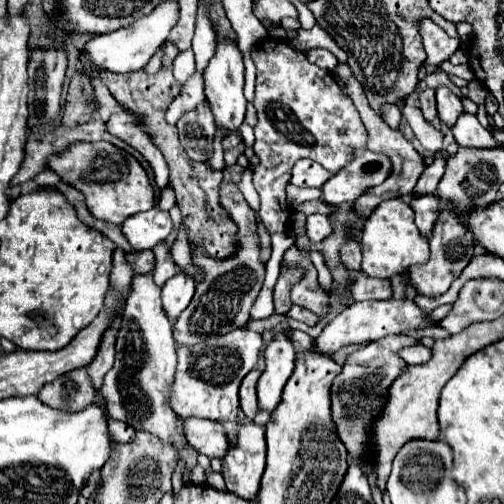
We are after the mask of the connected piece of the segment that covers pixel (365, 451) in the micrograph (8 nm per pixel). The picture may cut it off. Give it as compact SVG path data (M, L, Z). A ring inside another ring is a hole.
M385 336L381 340L369 342L367 346L355 350L347 358L343 372L335 378L333 388L331 388L333 420L335 420L341 442L347 446L347 452L355 460L369 458L369 454L371 454L369 452L369 426L379 416L379 412L387 400L387 388L407 366L399 358L397 352L403 346L413 346L413 344L417 344L417 340L411 336Z

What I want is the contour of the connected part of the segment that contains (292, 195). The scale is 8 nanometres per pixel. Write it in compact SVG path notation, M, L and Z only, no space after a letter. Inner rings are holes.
M287 186L287 202L291 202L291 206L299 206L307 200L317 200L321 196L321 190L317 188L297 188L297 186Z

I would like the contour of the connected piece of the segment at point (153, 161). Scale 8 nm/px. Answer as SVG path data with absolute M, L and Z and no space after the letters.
M121 110L119 114L113 114L109 118L107 132L113 134L115 138L127 142L129 146L133 146L149 162L149 166L155 174L155 184L163 192L167 186L167 166L163 162L163 154L159 154L159 150L155 150L151 138L147 138L147 134L143 134L137 118L133 114Z

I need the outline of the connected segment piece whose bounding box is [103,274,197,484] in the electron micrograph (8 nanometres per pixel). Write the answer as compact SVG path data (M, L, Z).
M135 276L131 294L127 300L127 306L121 316L121 326L117 334L117 356L113 368L107 372L107 378L103 382L103 396L107 402L107 412L113 420L121 420L127 426L135 430L147 430L155 434L161 440L171 440L179 448L179 458L187 460L187 470L183 472L183 484L189 482L189 470L197 464L197 452L187 446L187 440L183 438L183 432L179 430L179 418L177 414L167 406L167 388L171 386L171 378L175 374L175 340L173 340L173 330L171 330L171 320L167 318L163 306L161 306L161 288L155 286L153 276Z

